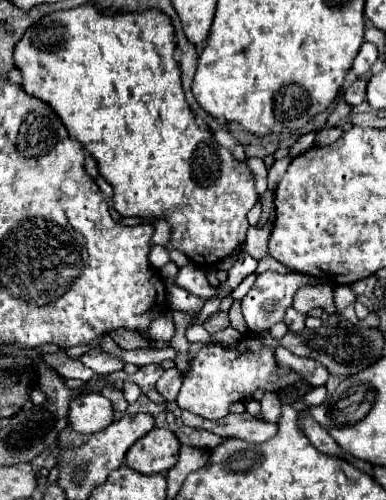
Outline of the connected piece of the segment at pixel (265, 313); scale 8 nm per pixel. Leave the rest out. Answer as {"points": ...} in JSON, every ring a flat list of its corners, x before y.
{"points":[[264,272,256,278,252,290,242,300,242,314,250,330,268,330,284,318,286,308,298,288,310,284,304,274]]}

